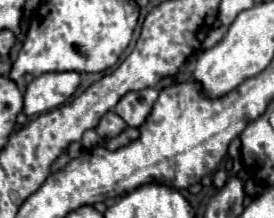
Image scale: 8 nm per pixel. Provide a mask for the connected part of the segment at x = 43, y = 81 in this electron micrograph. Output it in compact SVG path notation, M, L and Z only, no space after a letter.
M52 72L34 78L24 92L24 114L34 116L58 108L78 88L80 76L76 72Z

